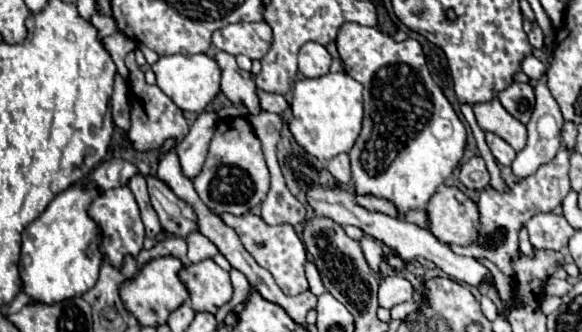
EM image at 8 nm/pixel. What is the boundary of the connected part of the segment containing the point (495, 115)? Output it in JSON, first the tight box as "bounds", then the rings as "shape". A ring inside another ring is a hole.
{"bounds":[474,98,526,152],"shape":[[[494,98],[484,104],[474,104],[474,114],[478,120],[478,126],[486,132],[494,132],[502,136],[516,152],[520,152],[526,146],[526,126],[512,118],[504,106],[500,108],[500,100]]]}

